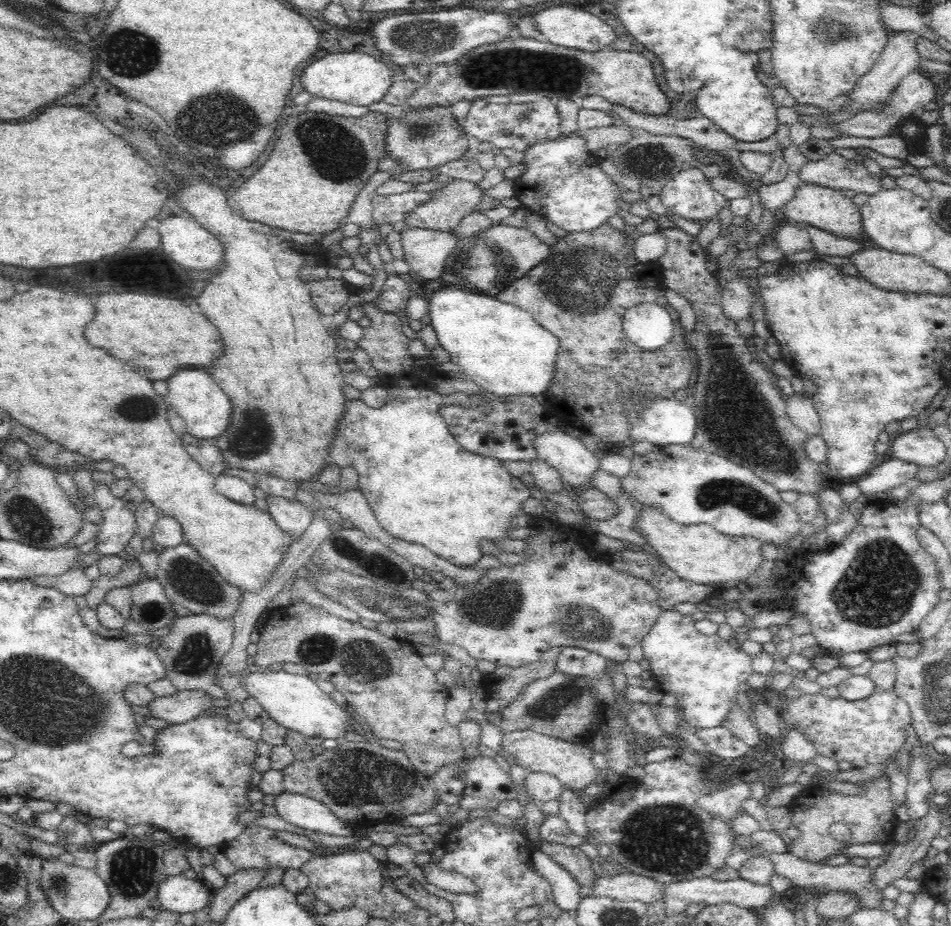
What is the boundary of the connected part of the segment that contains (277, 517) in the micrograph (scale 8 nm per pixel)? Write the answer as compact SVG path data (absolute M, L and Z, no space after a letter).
M267 495L268 512L275 523L283 528L288 536L295 536L295 538L302 536L313 521L312 511L296 498Z

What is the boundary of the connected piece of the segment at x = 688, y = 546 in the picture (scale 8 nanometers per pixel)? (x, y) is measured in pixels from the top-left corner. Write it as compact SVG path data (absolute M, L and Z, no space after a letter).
M643 505L634 518L633 528L643 536L647 548L656 553L684 580L698 584L723 584L736 587L751 577L762 562L761 541L752 536L731 536L718 532L709 524L674 522L661 508Z

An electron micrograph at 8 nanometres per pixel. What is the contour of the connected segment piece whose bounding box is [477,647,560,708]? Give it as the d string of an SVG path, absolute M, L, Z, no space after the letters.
M559 647L545 650L538 660L518 667L497 666L490 675L477 677L487 698L495 698L500 708L509 706L522 690L540 678L548 679L557 670Z

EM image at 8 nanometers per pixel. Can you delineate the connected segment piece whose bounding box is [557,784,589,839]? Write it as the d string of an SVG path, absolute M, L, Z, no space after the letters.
M562 784L562 788L560 789L562 789L561 794L563 795L557 798L560 817L568 823L568 828L572 830L574 835L586 839L589 835L588 828L585 824L587 807L582 805L574 788L570 790L568 786L563 786Z

